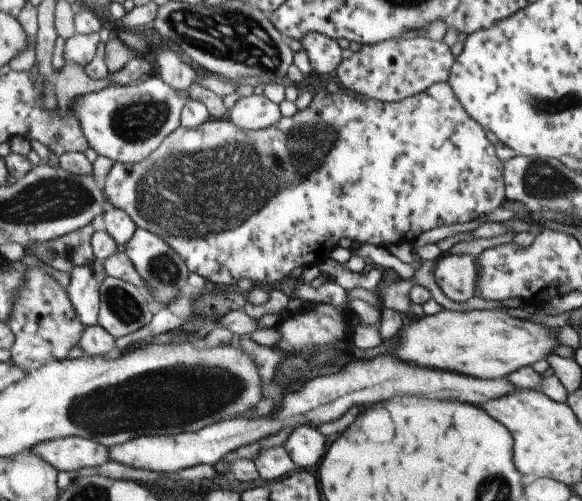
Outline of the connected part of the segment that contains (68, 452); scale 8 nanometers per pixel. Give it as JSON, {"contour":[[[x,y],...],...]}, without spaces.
{"contour":[[[65,436],[37,442],[29,448],[29,452],[37,454],[37,458],[45,460],[45,464],[58,471],[77,471],[79,468],[101,466],[109,461],[106,446],[80,436]]]}

